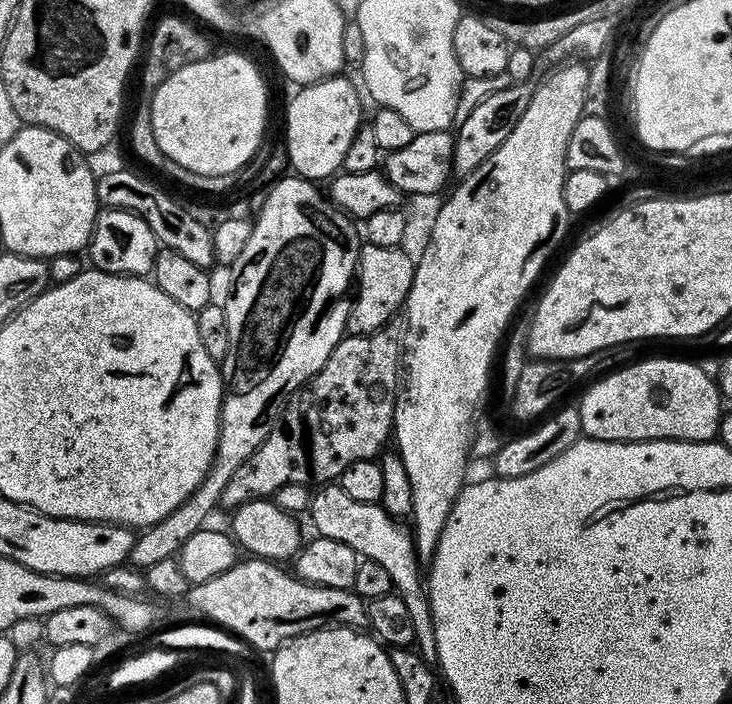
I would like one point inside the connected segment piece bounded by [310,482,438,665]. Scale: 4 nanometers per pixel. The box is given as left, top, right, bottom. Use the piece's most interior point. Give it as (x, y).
(369, 530)

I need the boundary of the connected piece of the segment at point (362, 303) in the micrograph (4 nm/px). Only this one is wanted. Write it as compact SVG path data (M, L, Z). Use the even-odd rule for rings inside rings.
M365 243L360 249L354 277L354 299L348 305L349 336L370 336L389 327L392 315L408 303L410 286L414 282L416 260L404 253L403 247L374 246Z

